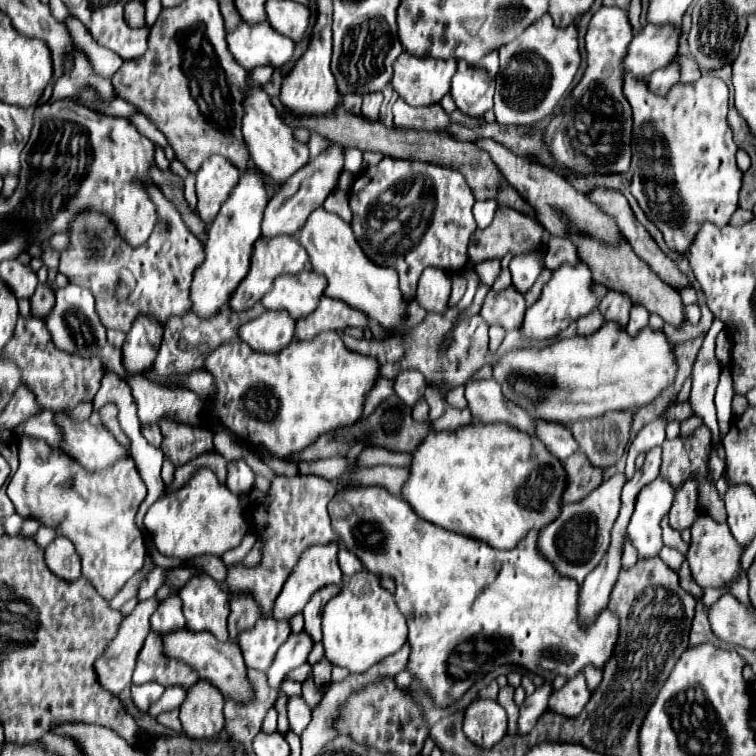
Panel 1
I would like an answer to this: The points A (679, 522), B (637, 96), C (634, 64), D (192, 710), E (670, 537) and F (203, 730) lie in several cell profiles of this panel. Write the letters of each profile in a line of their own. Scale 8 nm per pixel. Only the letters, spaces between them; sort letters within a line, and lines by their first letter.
A
B
C
D F
E

